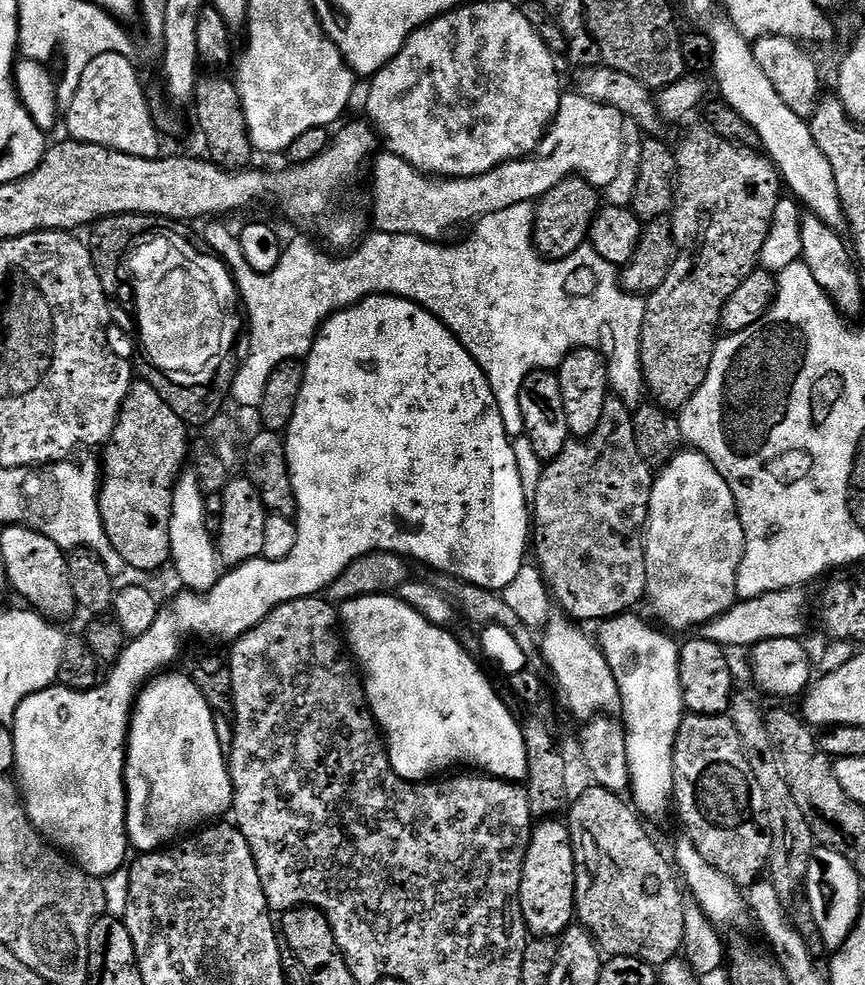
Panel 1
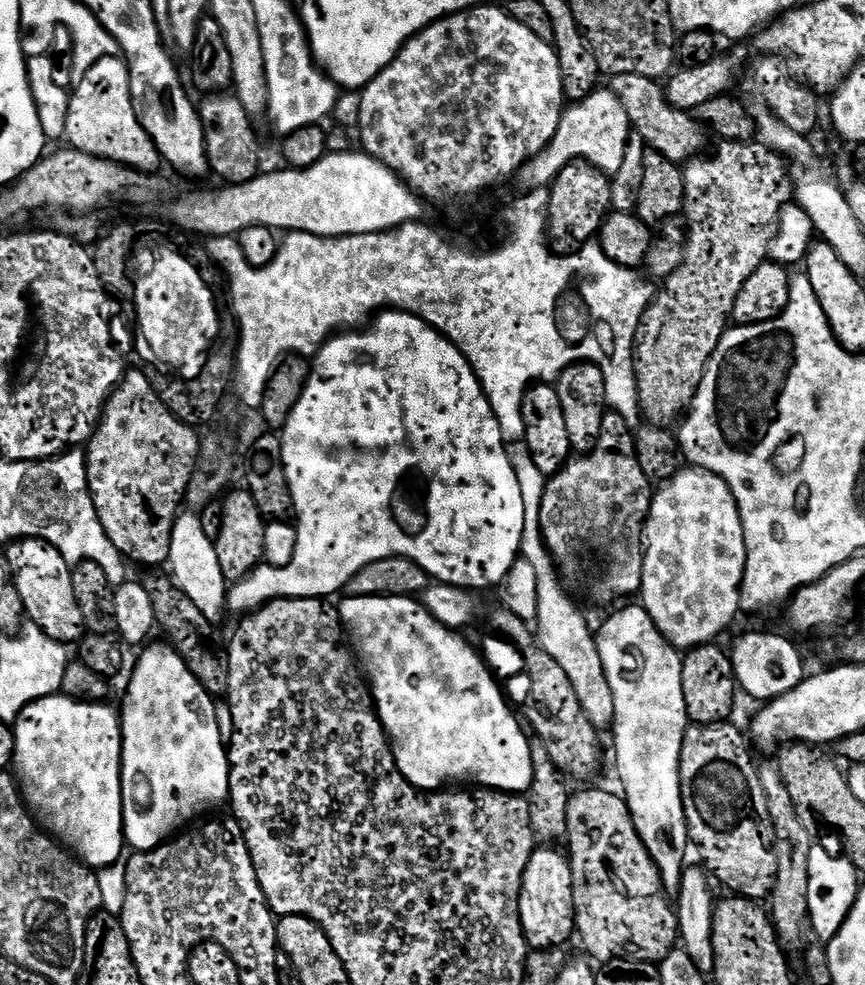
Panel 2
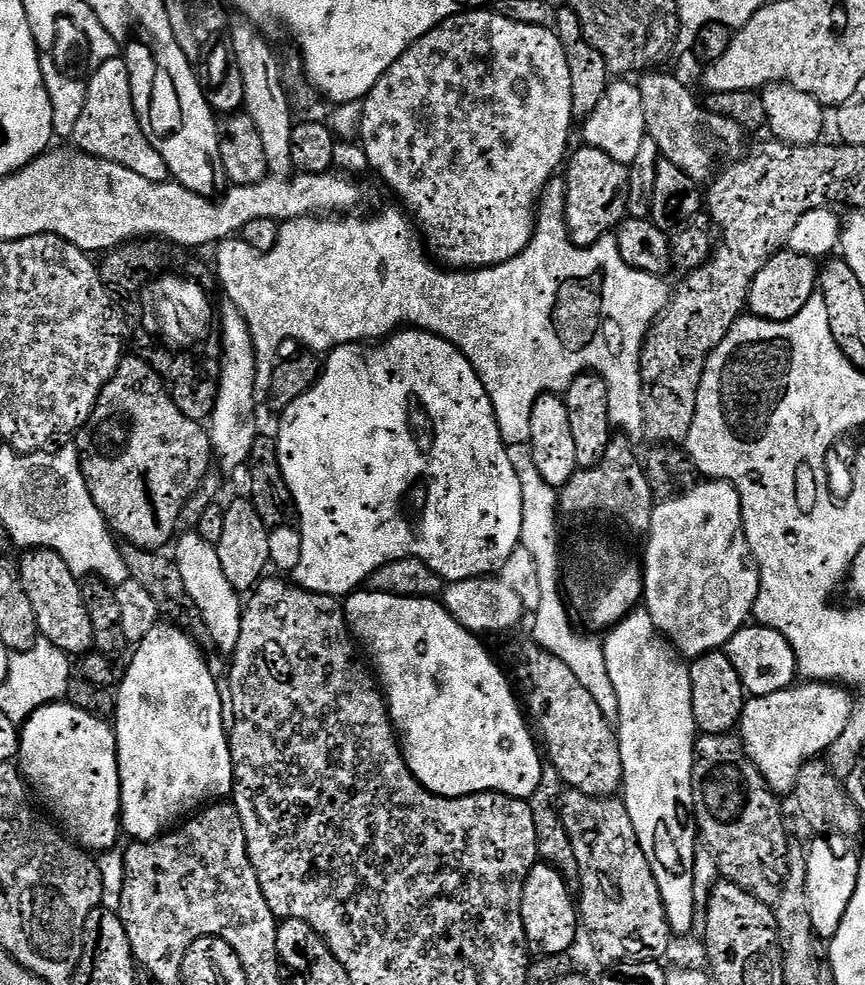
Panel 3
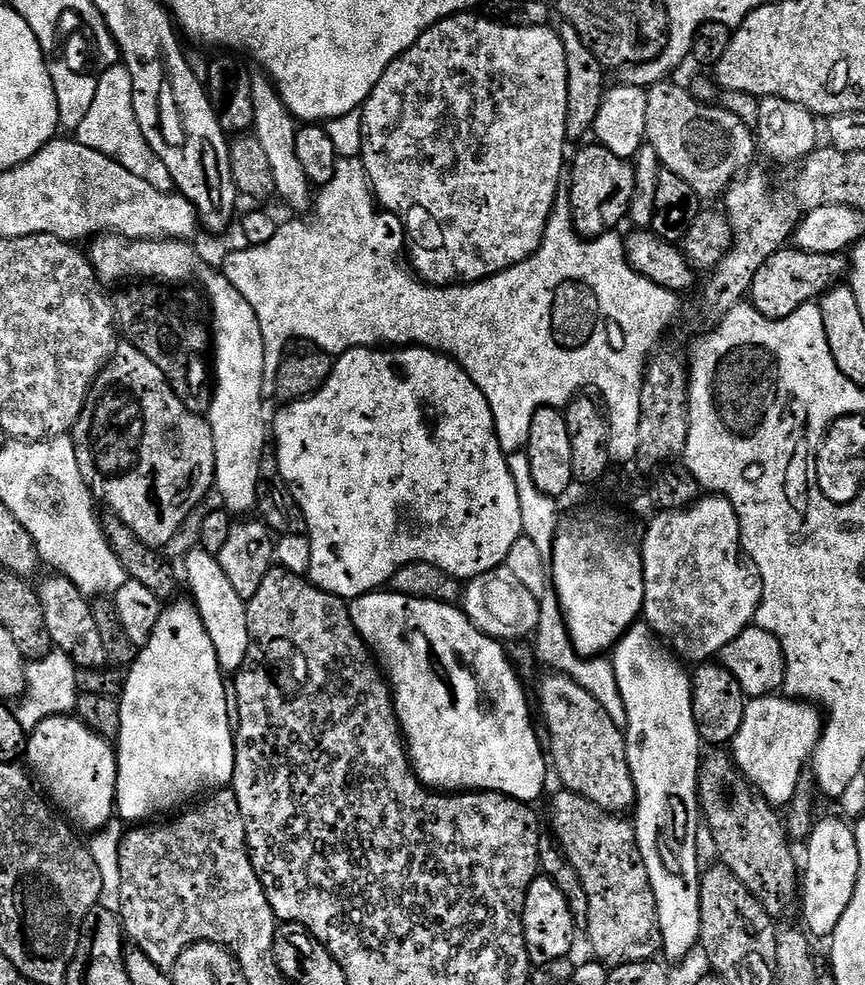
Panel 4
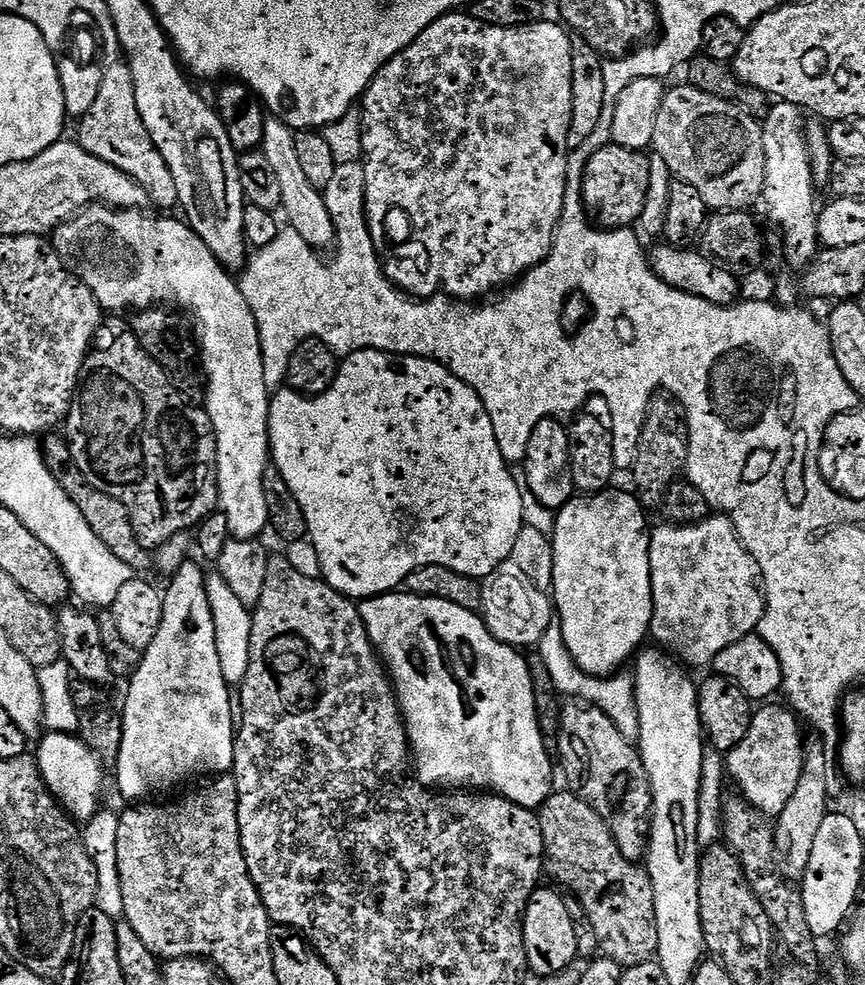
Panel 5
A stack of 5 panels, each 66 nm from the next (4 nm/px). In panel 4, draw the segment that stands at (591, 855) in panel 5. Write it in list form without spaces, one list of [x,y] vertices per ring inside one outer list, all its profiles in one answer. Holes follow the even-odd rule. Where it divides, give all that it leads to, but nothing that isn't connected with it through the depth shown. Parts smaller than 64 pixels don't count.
[[[560,790],[552,800],[552,828],[554,839],[566,858],[578,870],[586,898],[590,902],[590,914],[586,935],[596,951],[595,959],[608,966],[651,960],[661,951],[660,927],[654,902],[654,890],[642,862],[640,847],[636,844],[636,829],[619,815],[603,812],[576,792]]]

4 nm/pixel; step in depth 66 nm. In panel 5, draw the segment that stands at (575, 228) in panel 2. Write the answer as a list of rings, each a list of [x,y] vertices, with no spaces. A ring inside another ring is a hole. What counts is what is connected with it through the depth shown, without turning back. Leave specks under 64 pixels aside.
[[[607,144],[599,148],[584,167],[584,206],[593,217],[600,216],[599,223],[609,229],[626,228],[635,225],[635,220],[644,212],[648,204],[648,191],[652,188],[652,164],[644,152],[635,152],[617,144]]]

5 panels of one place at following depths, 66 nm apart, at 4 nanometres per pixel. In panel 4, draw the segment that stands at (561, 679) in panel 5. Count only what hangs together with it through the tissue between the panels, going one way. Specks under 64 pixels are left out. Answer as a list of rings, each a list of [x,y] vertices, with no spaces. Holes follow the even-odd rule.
[[[550,590],[546,595],[539,597],[539,602],[540,621],[534,633],[537,658],[548,667],[545,669],[568,676],[574,682],[578,682],[578,686],[582,686],[582,690],[586,690],[591,696],[598,698],[602,710],[606,710],[606,714],[610,714],[610,718],[614,718],[614,726],[618,726],[621,730],[627,729],[630,709],[618,690],[618,678],[614,674],[611,659],[578,655],[576,648],[572,645],[568,624],[564,621],[564,612],[560,608],[560,600],[555,591]]]

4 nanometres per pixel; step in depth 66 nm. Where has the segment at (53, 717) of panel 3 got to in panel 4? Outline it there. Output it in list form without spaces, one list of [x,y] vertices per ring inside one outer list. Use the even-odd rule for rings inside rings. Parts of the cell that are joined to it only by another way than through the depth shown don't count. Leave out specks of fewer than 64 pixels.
[[[72,714],[46,718],[37,728],[31,729],[28,737],[27,767],[39,783],[40,780],[44,783],[47,799],[81,833],[95,834],[107,828],[114,819],[117,759],[117,749]]]

